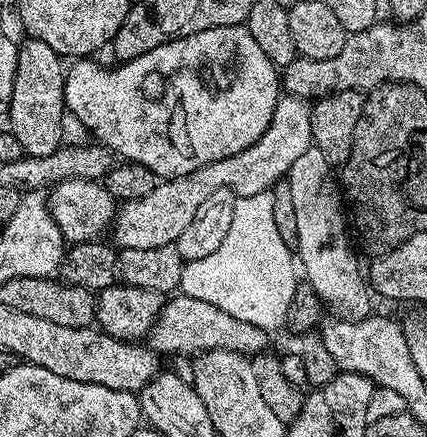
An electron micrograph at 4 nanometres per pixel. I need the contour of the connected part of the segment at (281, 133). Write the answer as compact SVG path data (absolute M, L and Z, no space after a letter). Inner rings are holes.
M279 96L272 123L268 123L268 131L264 131L264 135L256 139L252 147L228 159L208 163L208 167L200 167L183 177L159 180L154 190L144 195L144 199L125 202L117 210L114 219L113 244L119 250L173 245L183 233L184 227L192 223L192 215L196 215L208 195L225 189L235 193L238 198L271 192L289 174L292 163L296 163L296 159L300 159L300 155L304 155L304 151L308 151L314 144L311 108L311 102L305 97Z

